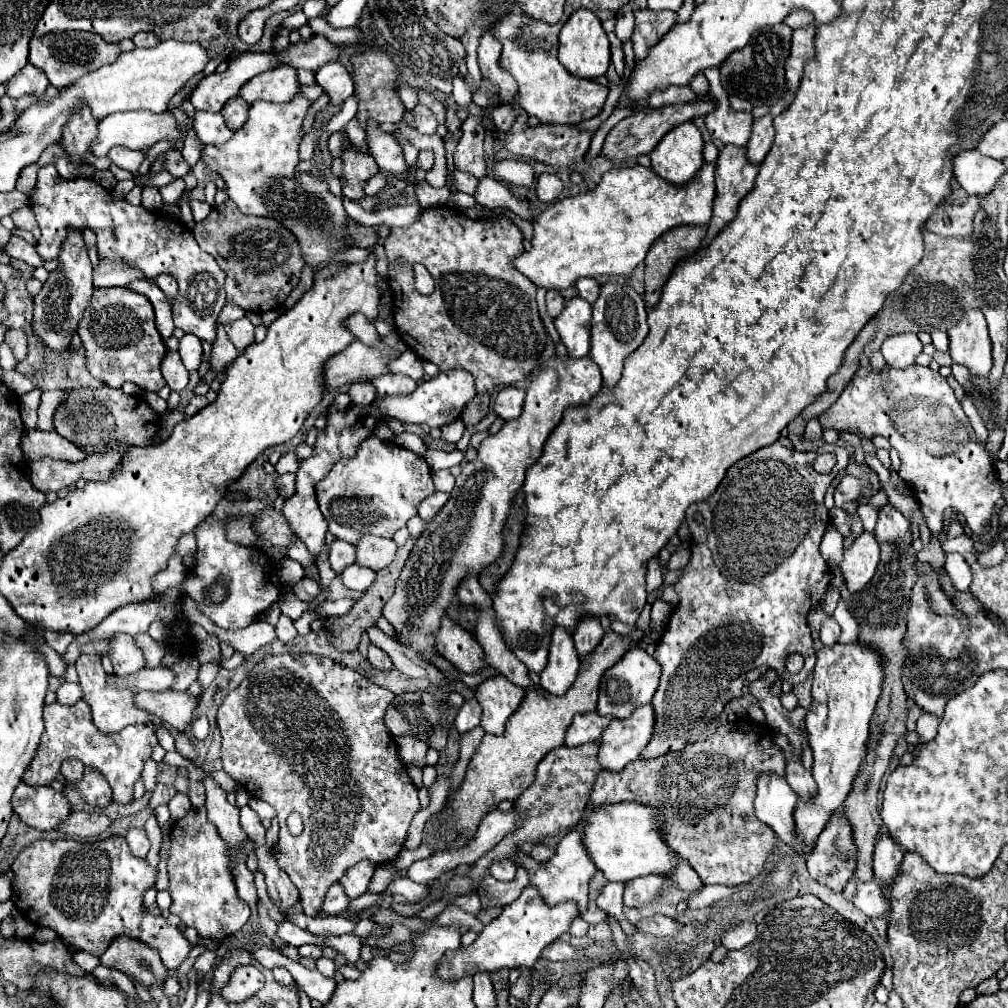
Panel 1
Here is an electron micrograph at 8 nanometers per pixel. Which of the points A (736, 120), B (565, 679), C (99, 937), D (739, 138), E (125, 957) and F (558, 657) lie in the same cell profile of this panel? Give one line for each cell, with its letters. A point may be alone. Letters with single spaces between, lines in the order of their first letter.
A D
B F
C
E

